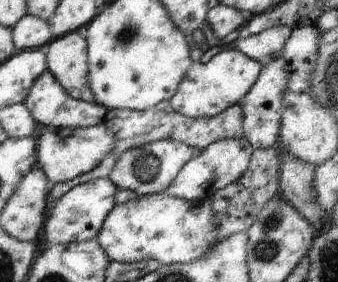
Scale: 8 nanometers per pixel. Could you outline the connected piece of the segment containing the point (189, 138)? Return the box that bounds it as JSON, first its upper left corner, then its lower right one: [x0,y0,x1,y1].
[46,101,244,217]

